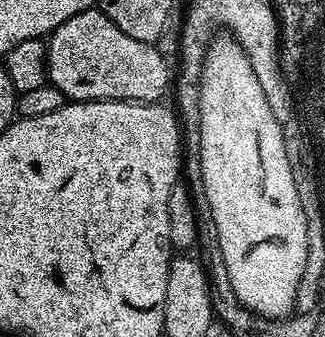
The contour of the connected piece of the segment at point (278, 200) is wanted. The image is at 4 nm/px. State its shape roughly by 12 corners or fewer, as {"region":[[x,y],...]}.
{"region":[[231,36],[200,77],[202,184],[234,296],[282,320],[308,232]]}

